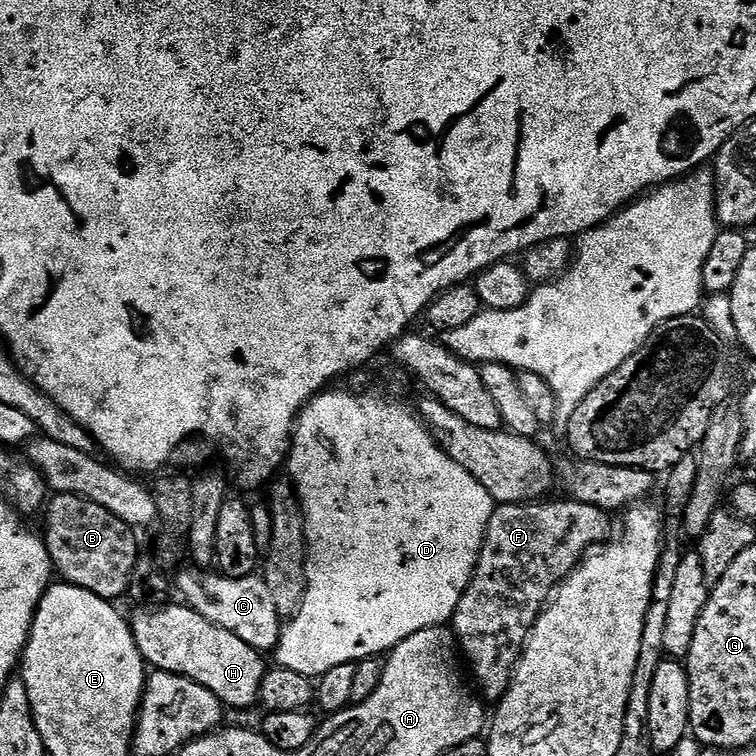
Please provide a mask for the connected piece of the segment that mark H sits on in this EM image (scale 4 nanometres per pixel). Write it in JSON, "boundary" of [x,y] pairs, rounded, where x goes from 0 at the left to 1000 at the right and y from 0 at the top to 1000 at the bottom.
{"boundary":[[[224,796],[205,807],[180,808],[185,810],[172,815],[172,824],[177,849],[192,880],[213,889],[245,894],[262,902],[262,907],[272,907],[272,913],[291,925],[298,938],[340,935],[352,890],[351,869],[325,854],[315,839],[304,839],[304,833],[283,828],[278,817],[267,817],[267,812],[242,796]]]}

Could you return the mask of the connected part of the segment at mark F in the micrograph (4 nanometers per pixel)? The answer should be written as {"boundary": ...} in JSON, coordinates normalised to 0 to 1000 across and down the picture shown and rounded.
{"boundary":[[[755,659],[730,660],[657,671],[640,708],[630,758],[595,821],[607,861],[619,872],[642,927],[660,929],[672,919],[688,864],[733,779],[774,735],[806,713],[806,679]]]}

